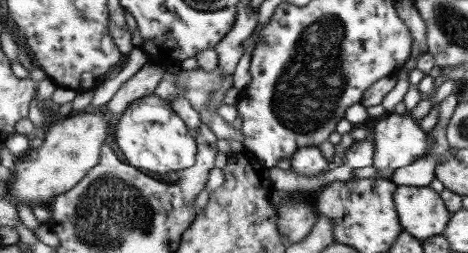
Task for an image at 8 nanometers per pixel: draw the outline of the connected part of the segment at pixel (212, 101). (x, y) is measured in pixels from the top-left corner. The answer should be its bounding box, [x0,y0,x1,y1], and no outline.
[155,65,244,143]

